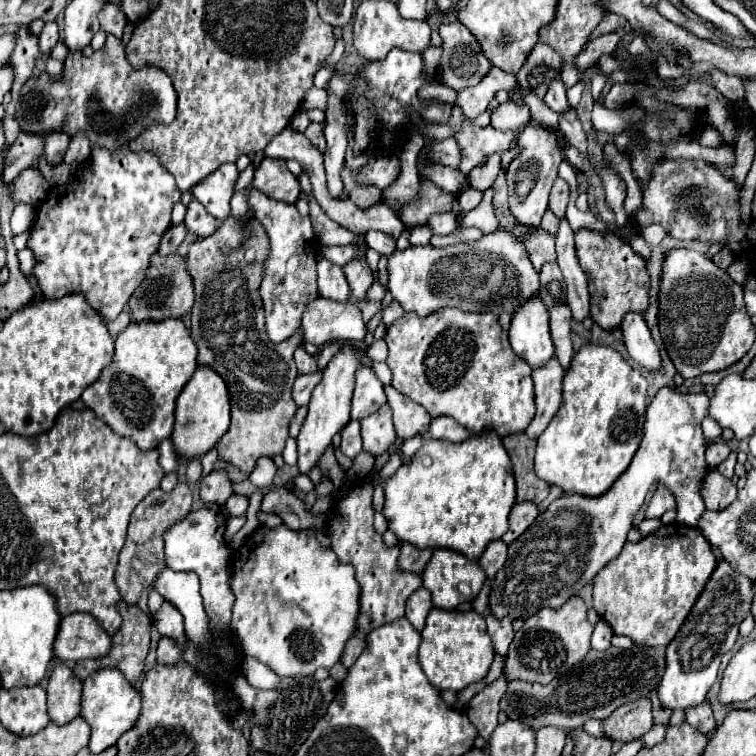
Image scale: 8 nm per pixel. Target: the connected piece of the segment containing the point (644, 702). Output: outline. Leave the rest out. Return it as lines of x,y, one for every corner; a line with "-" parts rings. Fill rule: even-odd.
649,697
619,707
603,721
605,735
613,741
619,739
623,743
643,737
651,727
653,727
653,715
649,709

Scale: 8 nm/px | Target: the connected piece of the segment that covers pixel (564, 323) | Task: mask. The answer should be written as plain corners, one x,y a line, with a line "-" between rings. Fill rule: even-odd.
555,305
549,309
549,323
551,323
551,339
555,345
555,355
559,357
559,363
567,369
569,361
573,357
573,347
571,347
571,311
567,305

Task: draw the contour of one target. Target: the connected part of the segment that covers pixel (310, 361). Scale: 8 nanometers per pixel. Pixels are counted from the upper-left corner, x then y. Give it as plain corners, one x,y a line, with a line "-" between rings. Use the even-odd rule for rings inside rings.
297,347
297,351
295,351
295,365
297,365
299,375
307,375
307,373
319,371
317,361
311,355
307,355
307,351
303,347

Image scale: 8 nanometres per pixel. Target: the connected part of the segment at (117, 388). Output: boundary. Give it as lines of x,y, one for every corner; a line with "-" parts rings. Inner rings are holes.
181,319
131,323
115,341
113,363
101,371
101,377
91,387
85,389
81,399
117,435
131,439
141,451
149,451
155,449
163,439
171,437
175,399
181,393
183,385
191,379
195,369
197,369
197,347

